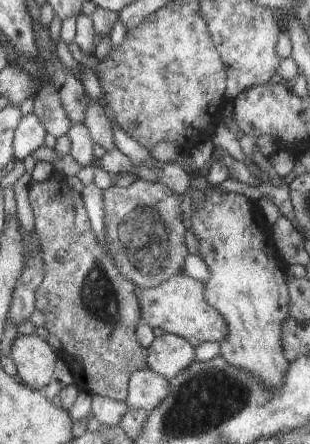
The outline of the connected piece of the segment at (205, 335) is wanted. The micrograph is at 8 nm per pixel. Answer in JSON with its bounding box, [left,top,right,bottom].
[137,274,227,347]

